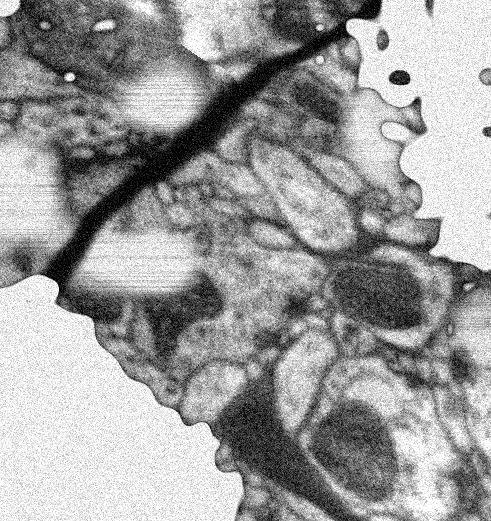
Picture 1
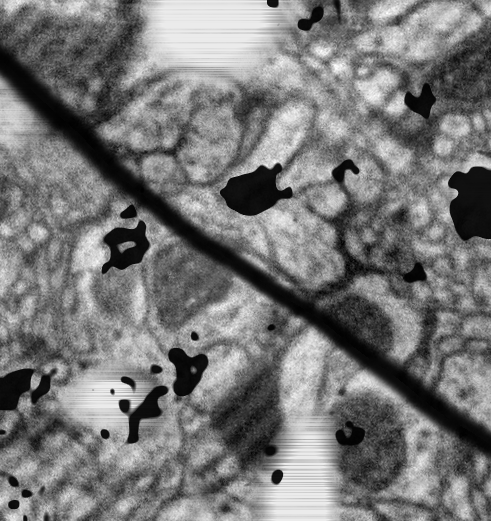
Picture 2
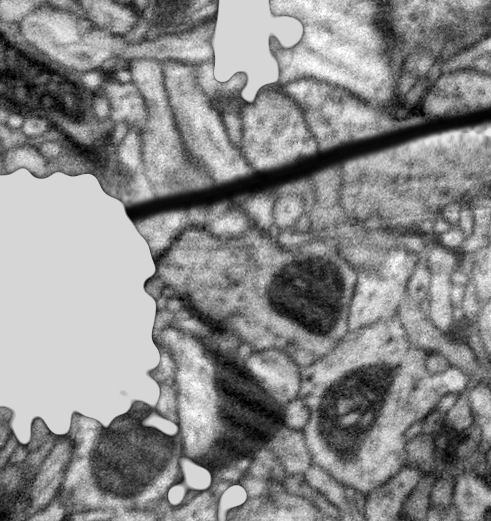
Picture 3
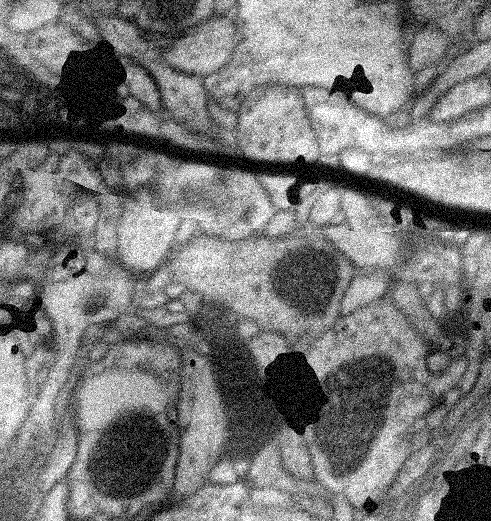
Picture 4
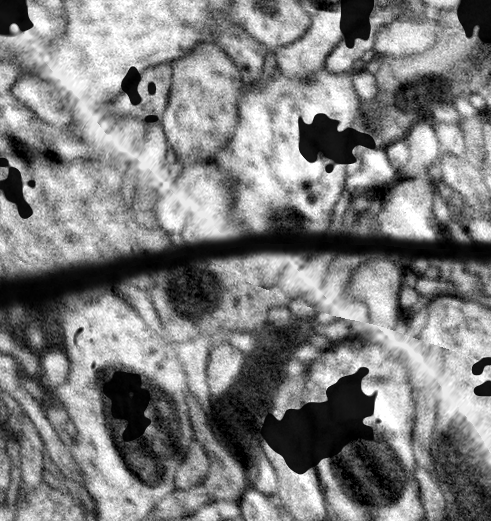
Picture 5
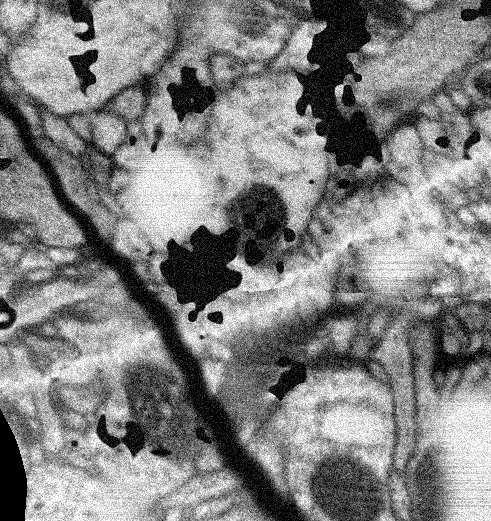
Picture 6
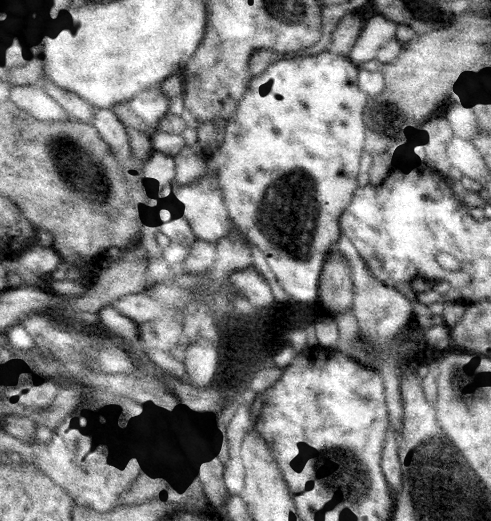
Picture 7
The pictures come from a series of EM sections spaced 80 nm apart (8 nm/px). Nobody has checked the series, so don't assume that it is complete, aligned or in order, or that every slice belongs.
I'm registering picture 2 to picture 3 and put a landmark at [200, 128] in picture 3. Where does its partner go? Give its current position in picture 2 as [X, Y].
[290, 122]

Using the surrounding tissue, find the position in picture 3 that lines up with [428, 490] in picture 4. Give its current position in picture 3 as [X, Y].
[434, 491]

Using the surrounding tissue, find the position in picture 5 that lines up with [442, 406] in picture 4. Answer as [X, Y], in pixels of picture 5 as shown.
[53, 410]

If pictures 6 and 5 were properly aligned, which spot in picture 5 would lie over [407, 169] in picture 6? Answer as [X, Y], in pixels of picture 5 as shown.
[419, 166]

